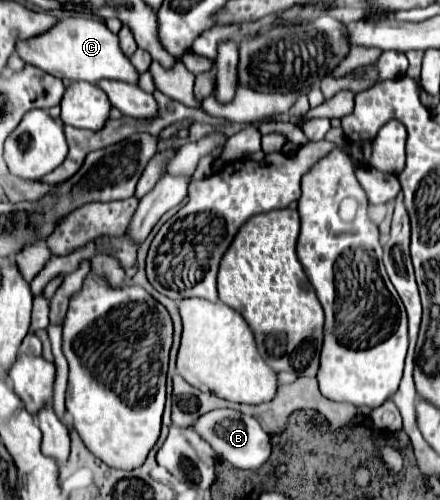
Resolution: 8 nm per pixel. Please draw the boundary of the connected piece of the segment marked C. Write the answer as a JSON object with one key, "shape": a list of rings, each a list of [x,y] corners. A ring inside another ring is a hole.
{"shape":[[[62,18],[52,32],[44,36],[36,36],[36,40],[24,40],[20,42],[20,48],[16,48],[18,56],[60,80],[84,80],[90,84],[98,84],[100,80],[120,80],[128,84],[138,84],[138,70],[132,68],[130,58],[122,52],[120,40],[114,32],[108,30],[108,26],[100,20],[88,20],[88,18]]]}

